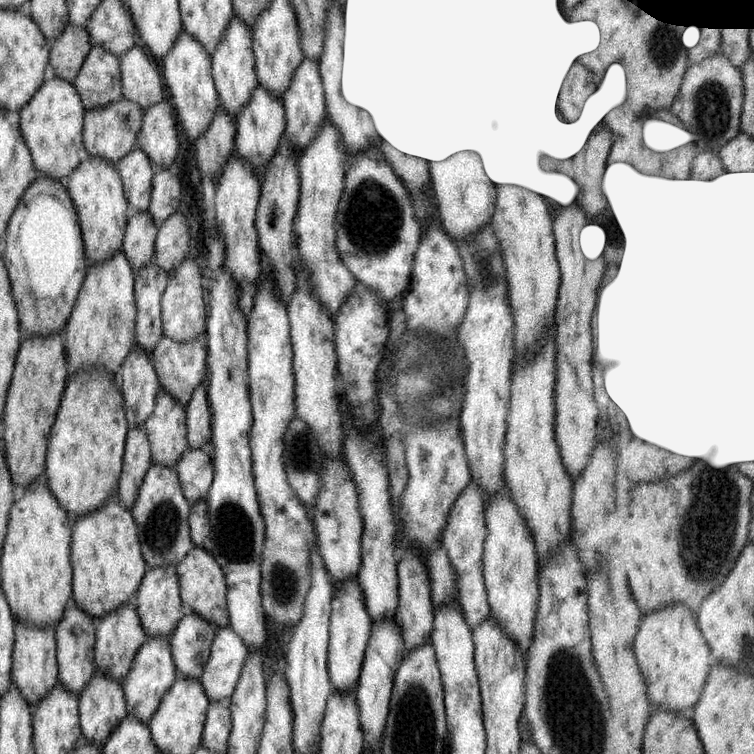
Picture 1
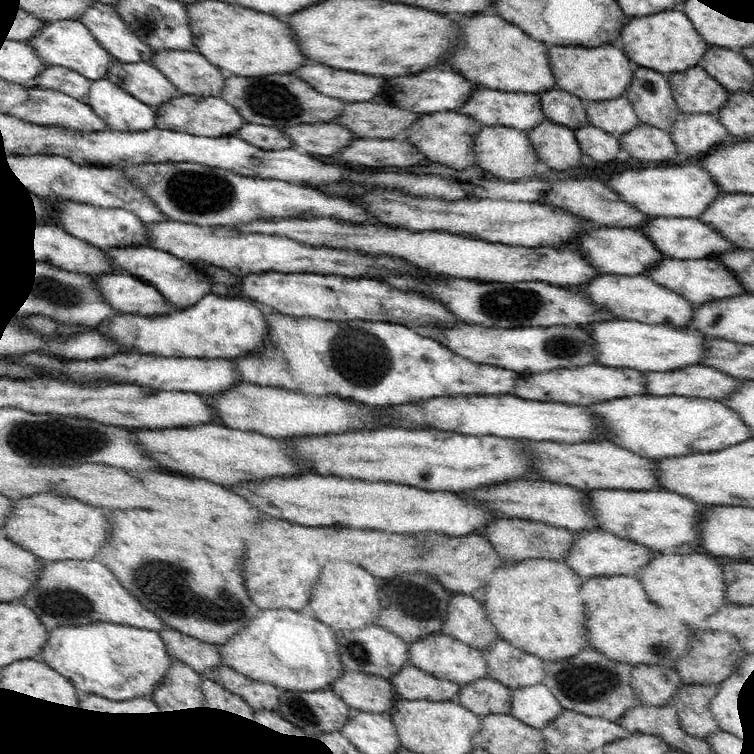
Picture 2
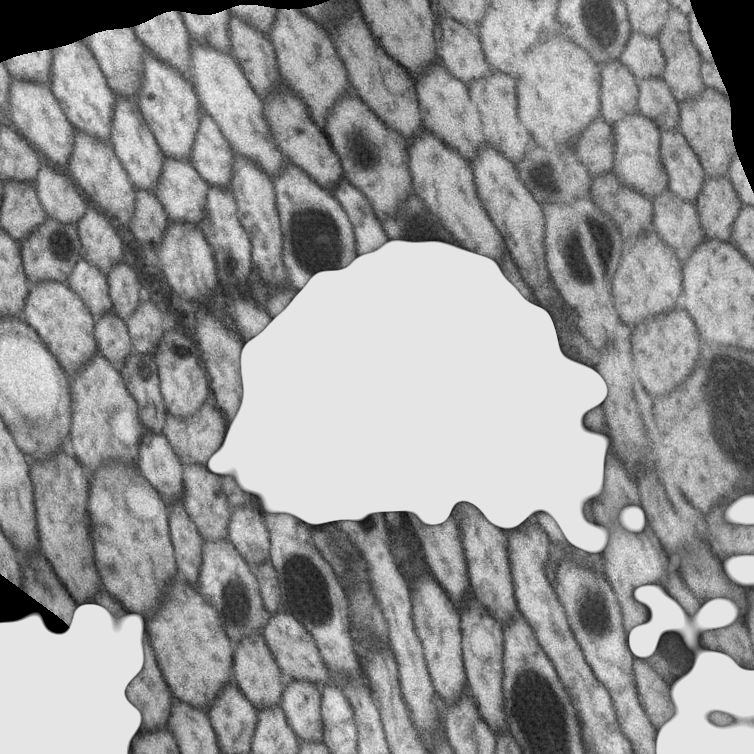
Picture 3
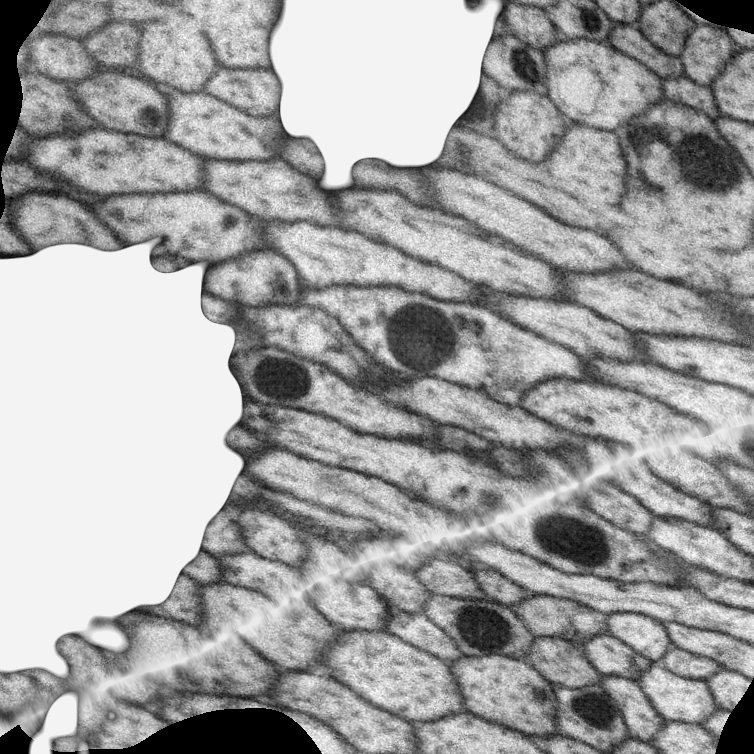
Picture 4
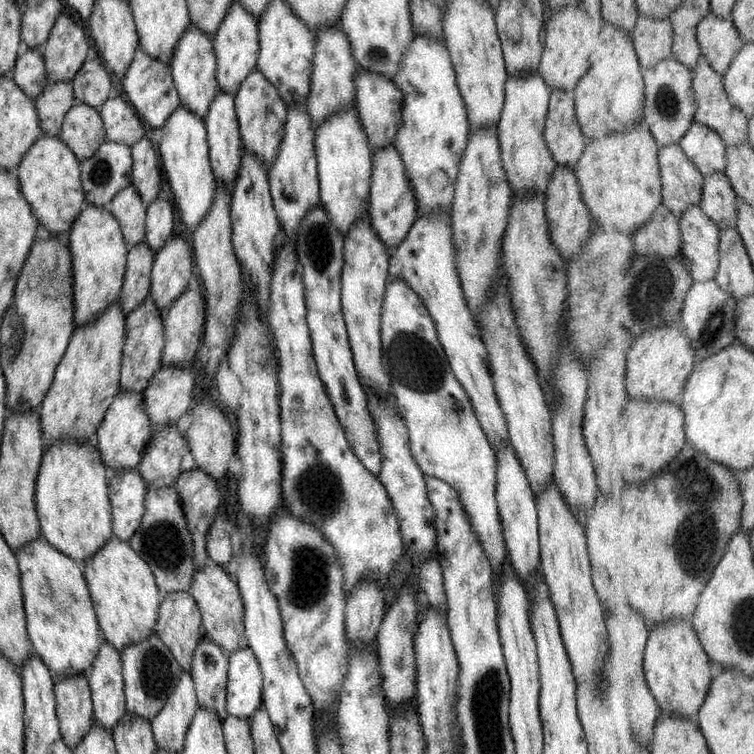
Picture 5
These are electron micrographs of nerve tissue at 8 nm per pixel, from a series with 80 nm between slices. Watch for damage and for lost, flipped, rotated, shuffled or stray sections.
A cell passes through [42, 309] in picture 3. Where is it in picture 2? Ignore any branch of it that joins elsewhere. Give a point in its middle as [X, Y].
[599, 73]

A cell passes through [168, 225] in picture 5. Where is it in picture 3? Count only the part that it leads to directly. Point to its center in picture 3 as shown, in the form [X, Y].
[123, 287]

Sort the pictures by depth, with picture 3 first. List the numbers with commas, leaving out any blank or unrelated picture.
3, 1, 2, 4, 5

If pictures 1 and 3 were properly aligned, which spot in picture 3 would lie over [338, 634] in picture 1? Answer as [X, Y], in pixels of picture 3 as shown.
[437, 659]

